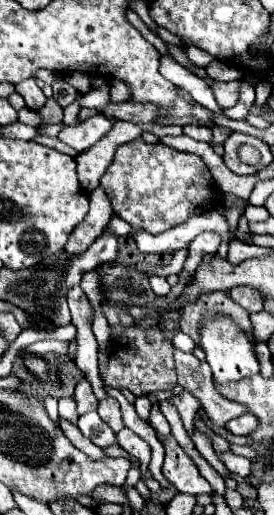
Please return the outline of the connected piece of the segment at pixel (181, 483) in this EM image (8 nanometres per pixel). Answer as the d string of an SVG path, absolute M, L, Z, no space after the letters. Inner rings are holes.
M172 434L162 436L162 438L158 436L158 440L162 442L162 446L166 450L166 458L164 458L164 466L162 466L164 478L168 482L172 482L180 492L186 492L192 496L210 494L212 486L200 476L196 464L182 450L182 446L174 440L174 436Z

